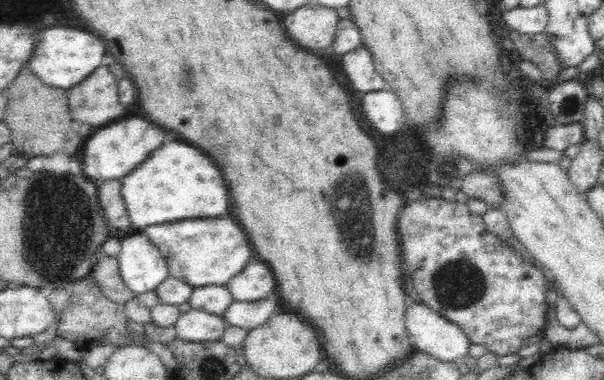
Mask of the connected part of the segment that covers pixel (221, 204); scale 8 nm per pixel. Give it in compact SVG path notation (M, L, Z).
M163 143L139 164L139 168L119 180L123 184L121 198L133 228L189 218L223 216L229 210L229 192L221 170L209 160L207 154L189 144Z

